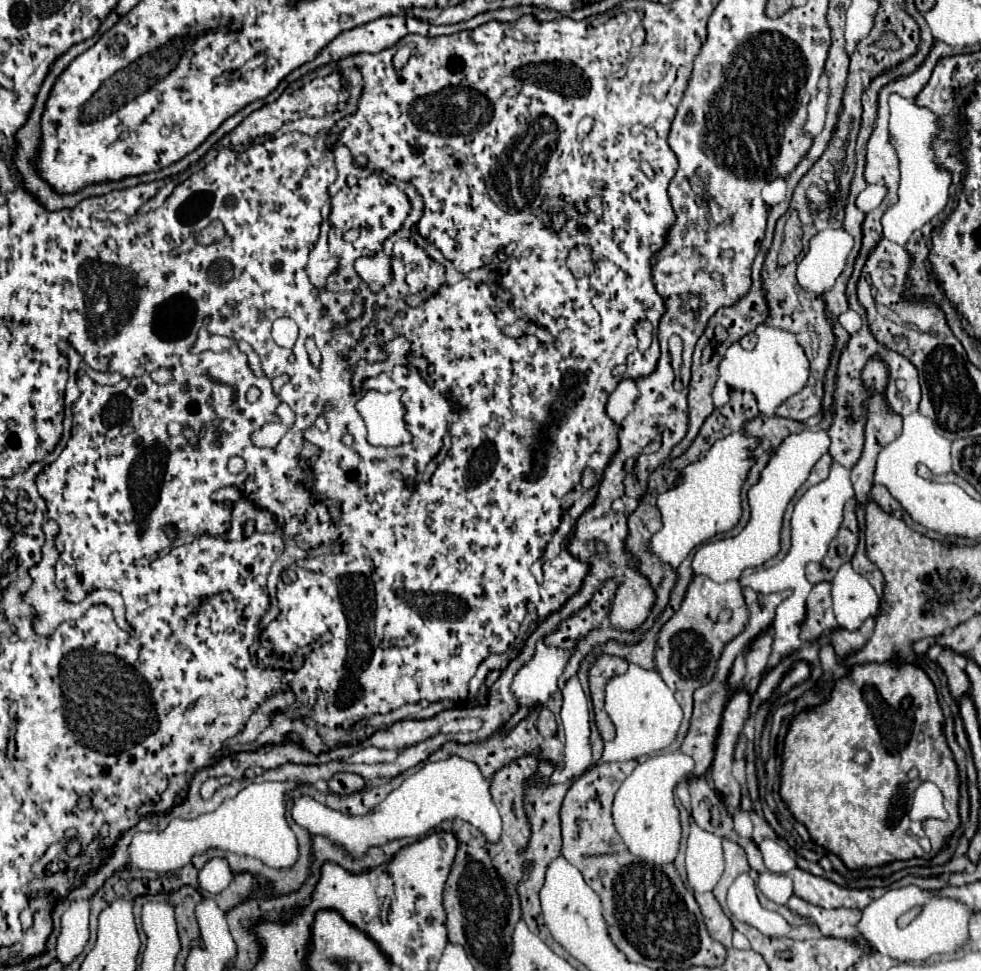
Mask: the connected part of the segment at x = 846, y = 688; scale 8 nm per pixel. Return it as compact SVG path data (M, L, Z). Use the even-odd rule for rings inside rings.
M891 660L891 662L887 662L887 664L855 664L855 668L851 668L845 678L835 680L833 690L831 690L829 698L827 698L823 704L801 712L801 714L791 722L789 732L787 732L787 736L785 736L783 768L781 768L781 798L783 798L783 802L789 806L789 810L793 812L795 820L801 822L801 824L805 824L805 828L807 828L809 834L811 834L811 838L813 838L819 846L823 846L823 848L831 850L833 854L837 854L837 856L845 862L845 866L851 868L851 870L863 868L863 866L873 868L873 866L889 864L889 862L893 862L893 860L909 860L909 858L915 858L915 856L927 858L925 850L917 844L917 840L907 834L907 830L909 830L909 820L907 820L907 814L905 814L905 812L907 812L907 800L909 800L911 788L915 788L917 784L927 782L927 780L939 786L939 790L943 792L943 798L945 798L945 808L947 808L947 812L949 812L949 818L947 818L947 820L931 820L931 824L929 824L931 848L941 850L941 846L945 844L945 840L947 840L947 838L953 834L953 830L959 826L959 810L957 810L957 808L959 808L959 772L957 772L957 764L955 764L955 760L953 760L953 754L951 754L951 750L949 750L949 746L947 746L947 742L945 742L945 734L943 734L943 712L941 712L941 706L939 706L939 702L937 702L935 686L933 686L933 682L929 680L929 676L927 676L919 666L913 666L913 664L901 664L901 662L897 662L897 660ZM905 696L911 696L911 698L913 698L913 704L911 704L909 712L903 712L903 710L901 710L901 700L903 700ZM861 748L867 750L869 756L871 756L871 760L869 760L867 766L861 766L861 764L857 764L857 762L853 760L853 758L855 758L855 752L859 752Z

